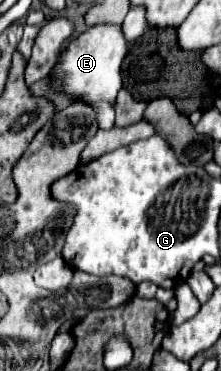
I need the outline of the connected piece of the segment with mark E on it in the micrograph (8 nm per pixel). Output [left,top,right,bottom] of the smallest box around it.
[49,25,127,129]

